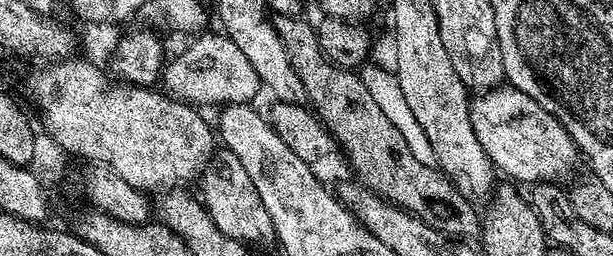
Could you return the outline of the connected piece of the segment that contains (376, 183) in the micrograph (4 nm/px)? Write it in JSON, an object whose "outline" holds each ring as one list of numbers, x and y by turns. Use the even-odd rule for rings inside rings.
{"outline":[[275,16,273,23,297,78,301,78,305,86,307,104,334,136,336,145,347,151,347,160,356,172,358,183,448,238,456,236,459,240,471,240,475,236,476,239,481,232,480,213,471,209,472,203,457,191,442,168,417,162,397,126,385,118,381,106,377,106,373,94,369,94,362,75,331,61,321,50,318,31,303,19,299,16]]}

